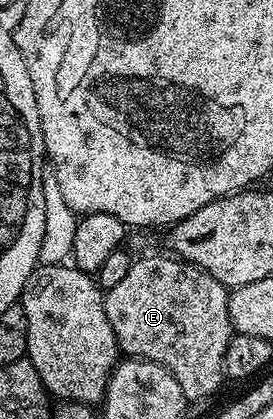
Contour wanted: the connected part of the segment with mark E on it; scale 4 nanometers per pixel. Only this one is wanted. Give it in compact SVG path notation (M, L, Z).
M165 256L166 258L138 258L132 264L132 268L128 268L128 272L120 279L120 284L116 284L116 288L105 291L104 294L104 312L108 316L108 324L112 324L112 332L118 341L118 349L123 355L131 358L145 358L148 362L160 364L167 370L176 380L176 384L180 384L182 395L186 397L187 403L196 400L213 399L213 394L221 388L224 383L224 354L228 352L228 344L230 339L234 337L236 331L230 322L228 314L228 300L230 295L227 287L222 286L208 272L204 272L200 267L194 266L190 262L181 261L173 256Z

